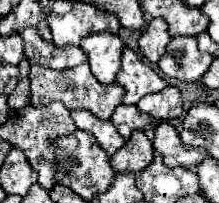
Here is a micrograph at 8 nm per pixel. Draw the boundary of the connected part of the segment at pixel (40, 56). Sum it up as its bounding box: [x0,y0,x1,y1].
[20,27,86,69]

